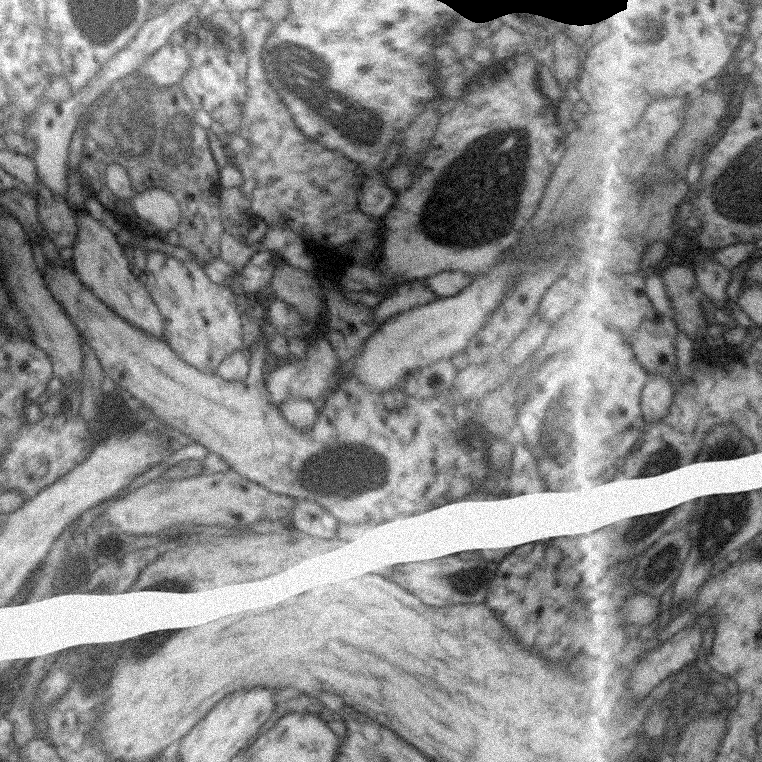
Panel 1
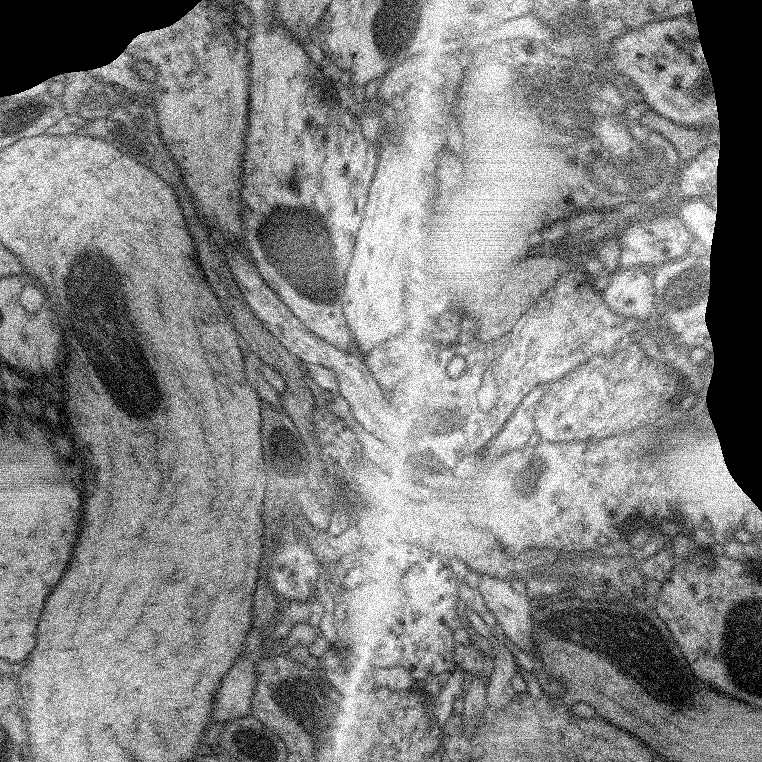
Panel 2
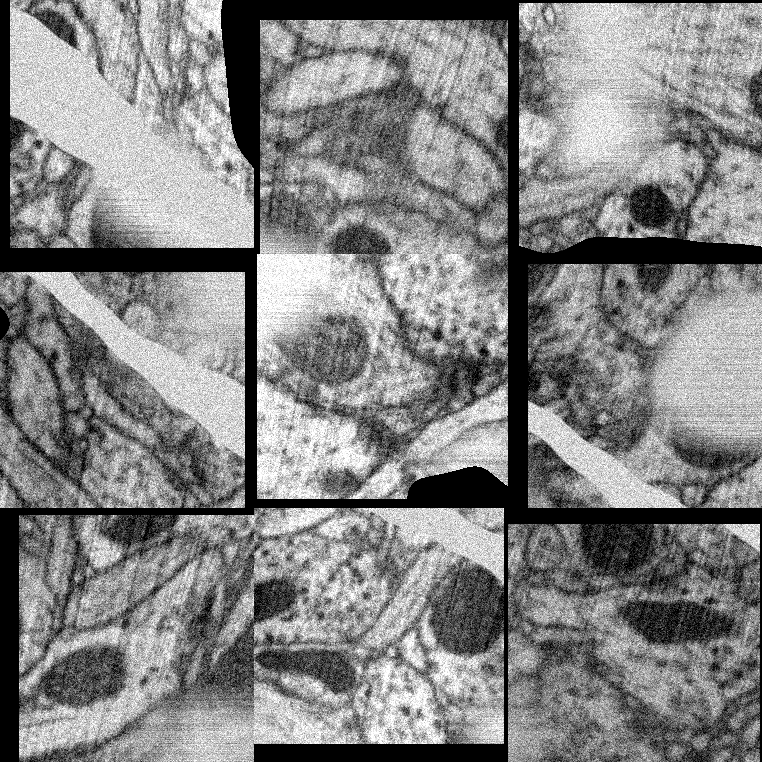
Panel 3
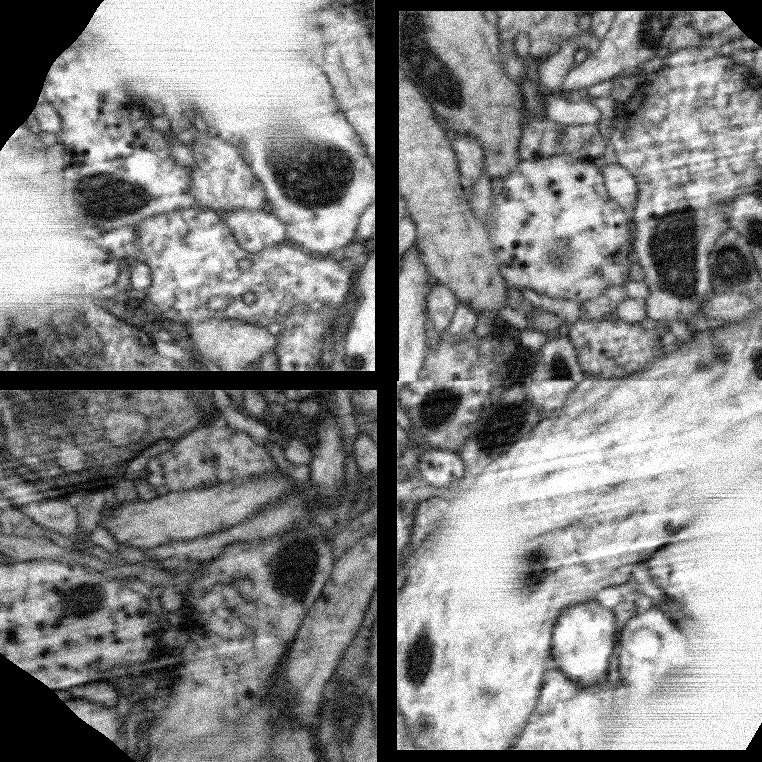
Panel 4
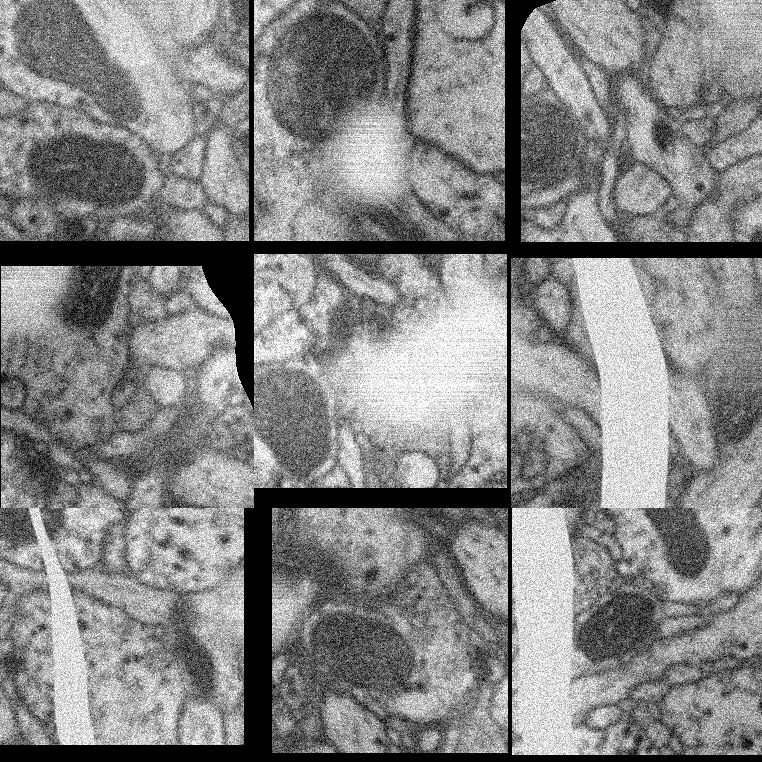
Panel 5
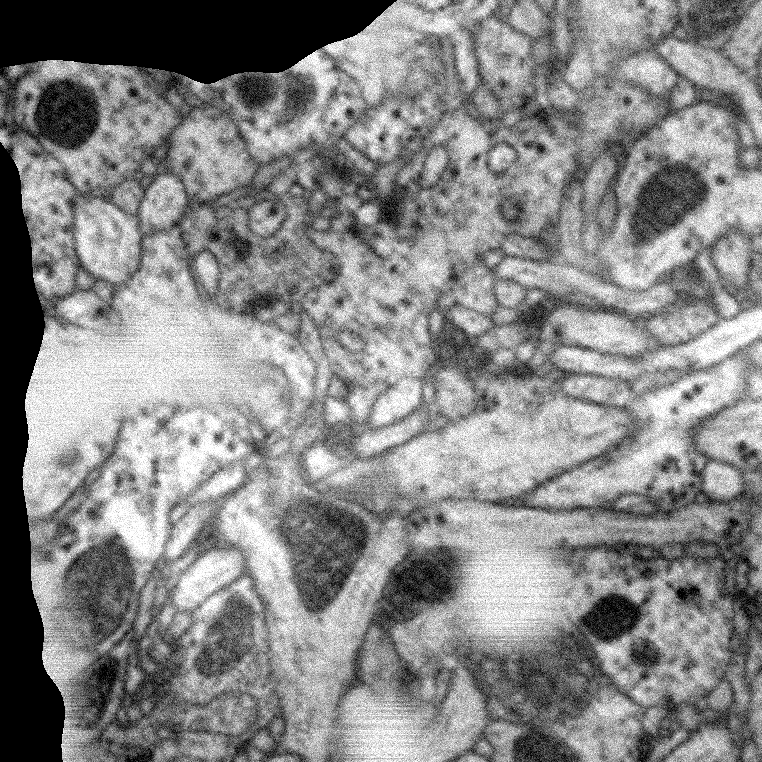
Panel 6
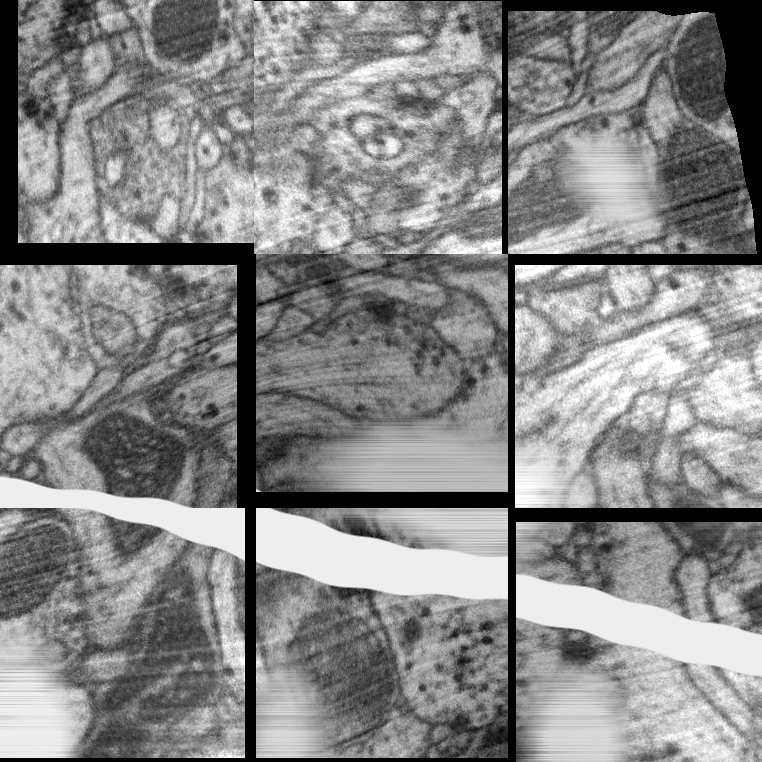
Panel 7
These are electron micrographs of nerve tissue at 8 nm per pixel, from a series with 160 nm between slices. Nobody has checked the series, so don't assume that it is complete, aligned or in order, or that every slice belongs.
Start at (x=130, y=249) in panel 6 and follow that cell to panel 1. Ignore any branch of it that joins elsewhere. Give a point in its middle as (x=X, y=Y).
(x=99, y=259)

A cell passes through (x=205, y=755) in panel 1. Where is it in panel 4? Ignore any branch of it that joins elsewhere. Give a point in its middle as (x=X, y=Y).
(x=584, y=635)

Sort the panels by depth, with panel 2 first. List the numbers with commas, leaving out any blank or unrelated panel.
2, 4, 1, 3, 5, 7, 6

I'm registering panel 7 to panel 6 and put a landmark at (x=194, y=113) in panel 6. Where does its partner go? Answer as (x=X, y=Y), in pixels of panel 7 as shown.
(x=116, y=8)

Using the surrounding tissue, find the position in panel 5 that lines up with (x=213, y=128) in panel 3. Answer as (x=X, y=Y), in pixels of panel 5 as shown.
(x=724, y=69)

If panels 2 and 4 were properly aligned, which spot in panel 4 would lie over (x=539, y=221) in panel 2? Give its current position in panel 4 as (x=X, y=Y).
(x=140, y=347)

